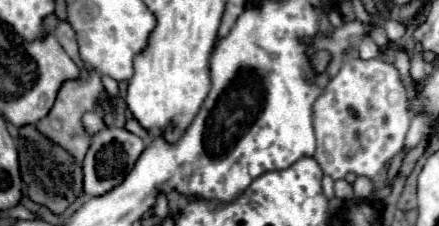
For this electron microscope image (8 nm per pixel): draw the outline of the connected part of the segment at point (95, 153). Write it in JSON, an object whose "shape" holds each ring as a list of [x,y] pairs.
{"shape":[[[108,126],[108,128],[100,130],[98,134],[94,134],[90,150],[84,158],[84,192],[90,196],[100,196],[100,194],[112,190],[116,184],[120,184],[126,178],[126,174],[132,170],[134,162],[138,160],[138,156],[142,154],[144,148],[146,148],[144,140],[138,138],[136,134],[128,132],[126,128]]]}

